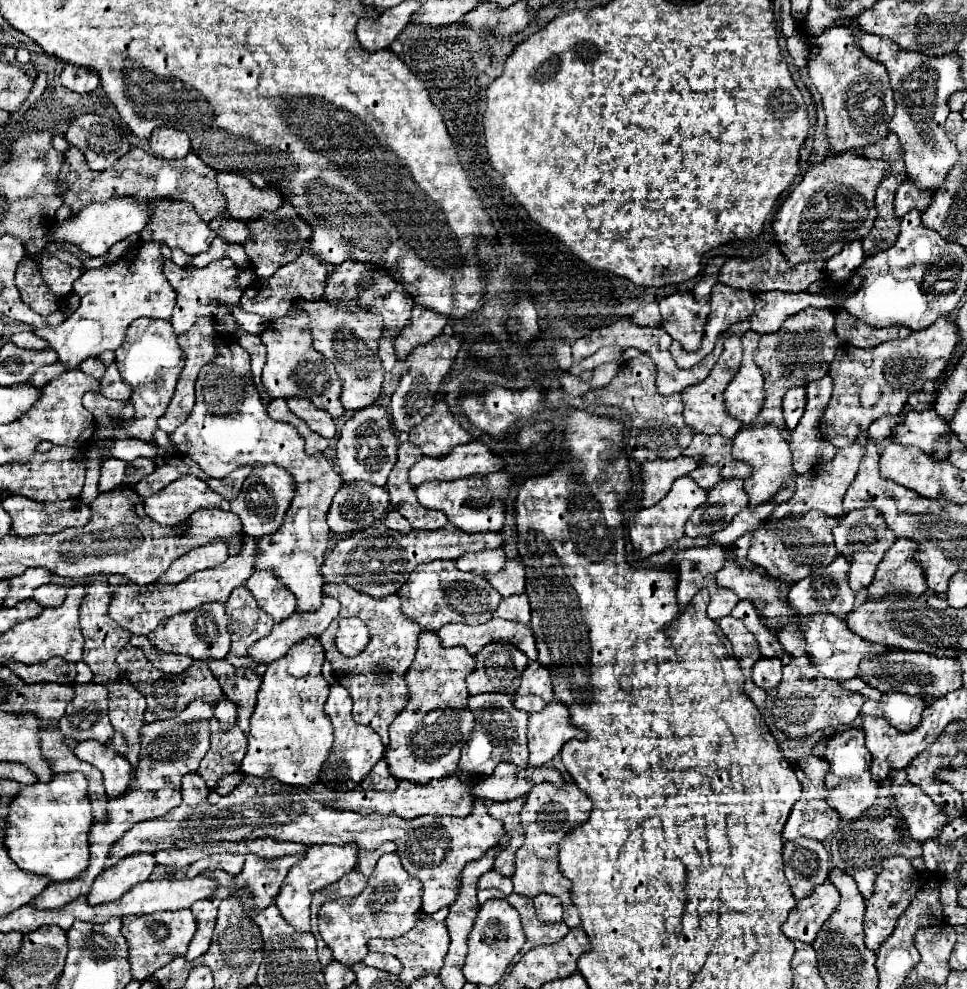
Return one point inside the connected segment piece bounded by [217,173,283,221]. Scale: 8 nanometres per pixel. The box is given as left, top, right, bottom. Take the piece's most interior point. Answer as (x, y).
(245, 201)

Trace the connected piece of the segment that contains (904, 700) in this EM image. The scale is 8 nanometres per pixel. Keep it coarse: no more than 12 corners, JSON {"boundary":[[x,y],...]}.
{"boundary":[[887,693],[865,701],[871,715],[885,717],[899,731],[921,723],[921,697]]}

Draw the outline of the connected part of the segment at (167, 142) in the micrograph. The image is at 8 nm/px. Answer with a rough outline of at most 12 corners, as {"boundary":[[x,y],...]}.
{"boundary":[[157,127],[149,147],[161,159],[183,159],[189,135]]}

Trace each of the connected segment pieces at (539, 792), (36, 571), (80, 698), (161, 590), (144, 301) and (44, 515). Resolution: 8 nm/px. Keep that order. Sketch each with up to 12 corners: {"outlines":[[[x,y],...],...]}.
{"outlines":[[[539,783],[521,809],[525,841],[515,891],[571,903],[557,843],[587,821],[591,799],[573,783]],[[32,567],[11,585],[3,605],[13,607],[51,581],[45,568]],[[75,685],[59,731],[77,743],[107,743],[107,687]],[[259,537],[173,587],[117,585],[111,619],[149,635],[167,617],[225,603],[253,575]],[[159,243],[73,283],[79,309],[39,329],[65,369],[115,351],[137,317],[169,319]],[[21,495],[1,501],[11,533],[31,537],[83,527],[79,499],[39,503]]]}

